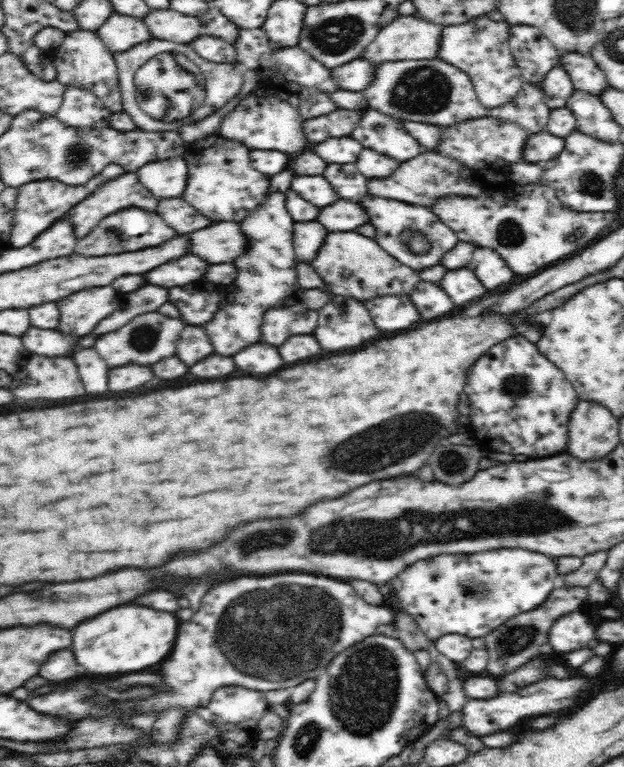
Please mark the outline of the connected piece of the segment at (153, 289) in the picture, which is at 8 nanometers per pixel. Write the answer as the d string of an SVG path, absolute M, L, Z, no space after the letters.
M148 284L134 292L128 292L126 306L122 306L122 310L116 310L112 316L104 318L102 322L98 322L98 326L94 328L94 334L106 334L106 332L118 330L126 322L130 322L134 316L158 310L164 302L168 302L168 290L160 288L160 286Z

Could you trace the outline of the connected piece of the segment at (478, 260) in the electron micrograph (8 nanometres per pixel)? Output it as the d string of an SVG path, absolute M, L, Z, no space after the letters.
M475 248L475 250L470 268L484 284L484 288L492 290L514 280L514 272L506 266L504 258L496 250L490 248Z

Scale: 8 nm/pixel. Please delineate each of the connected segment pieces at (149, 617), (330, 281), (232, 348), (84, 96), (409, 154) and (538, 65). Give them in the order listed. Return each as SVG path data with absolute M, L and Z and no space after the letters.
M118 606L104 614L98 614L90 622L82 622L74 630L72 650L76 662L86 668L88 674L114 676L124 672L140 672L162 662L174 646L178 634L178 618L168 612L160 612L148 606Z
M356 232L328 234L318 256L312 260L312 268L322 276L322 280L330 288L329 292L334 292L334 295L370 300L374 296L386 294L410 294L420 282L419 270L414 270L390 256L391 254L386 254L386 250L380 248L374 240L364 238Z
M270 194L268 200L254 210L240 226L248 238L248 250L234 260L238 276L230 286L224 286L220 310L204 326L216 354L232 356L242 348L260 342L262 316L270 306L290 306L304 296L304 288L296 278L296 254L292 246L292 224L286 210L284 194Z
M64 85L64 100L55 117L71 127L110 127L113 112L104 103L91 94L89 88Z
M364 111L364 118L352 132L364 148L372 148L398 162L406 162L420 154L420 144L398 124L398 120L380 112Z
M511 25L508 40L517 65L521 68L521 77L524 83L540 85L550 69L559 64L560 51L537 26Z

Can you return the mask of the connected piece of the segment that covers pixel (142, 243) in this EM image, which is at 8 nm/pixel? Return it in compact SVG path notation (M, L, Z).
M130 208L130 210L122 210L118 214L110 214L108 218L104 218L88 236L78 240L78 246L76 246L74 252L82 254L82 256L122 254L122 252L134 252L134 250L158 246L158 244L168 242L176 236L178 236L178 232L172 230L170 226L166 226L166 222L158 214L146 212L146 210L140 210L140 208Z

